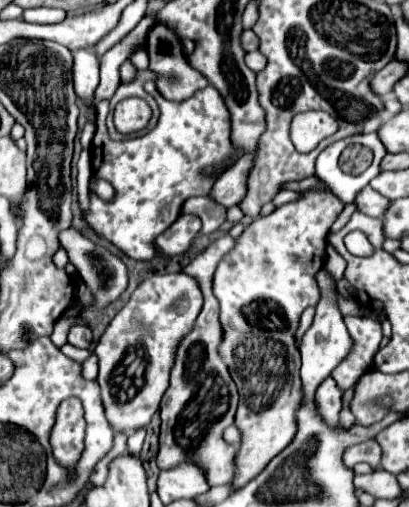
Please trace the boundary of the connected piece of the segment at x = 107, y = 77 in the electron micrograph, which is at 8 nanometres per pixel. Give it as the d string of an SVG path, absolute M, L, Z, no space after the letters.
M142 18L140 24L126 36L122 38L116 46L112 46L102 58L100 58L100 84L94 90L94 102L98 104L104 98L110 98L118 84L120 84L120 76L118 76L118 68L124 60L128 60L128 56L132 54L132 50L136 46L144 46L146 36L150 32L150 28L154 26L154 22L150 18Z

